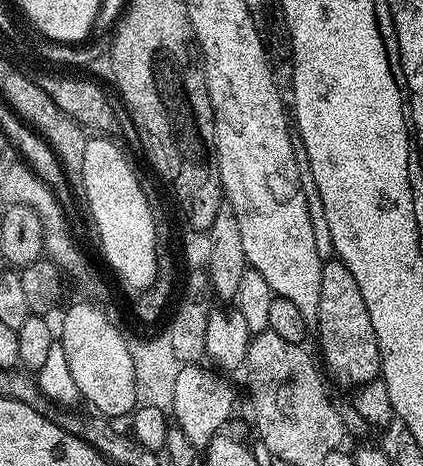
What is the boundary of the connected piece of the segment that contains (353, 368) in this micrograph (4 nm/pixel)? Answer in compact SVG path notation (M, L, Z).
M325 262L322 269L322 305L318 326L320 326L321 355L319 358L331 382L333 379L340 387L355 389L378 378L381 374L378 337L374 333L374 325L370 325L370 313L366 313L366 301L362 301L362 289L358 289L354 273L350 273L350 269L346 269L346 265L342 262Z

